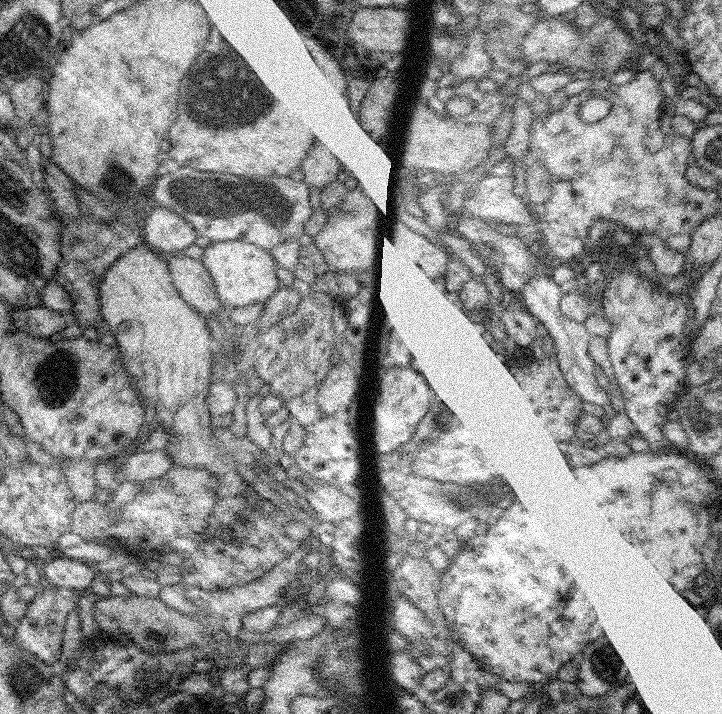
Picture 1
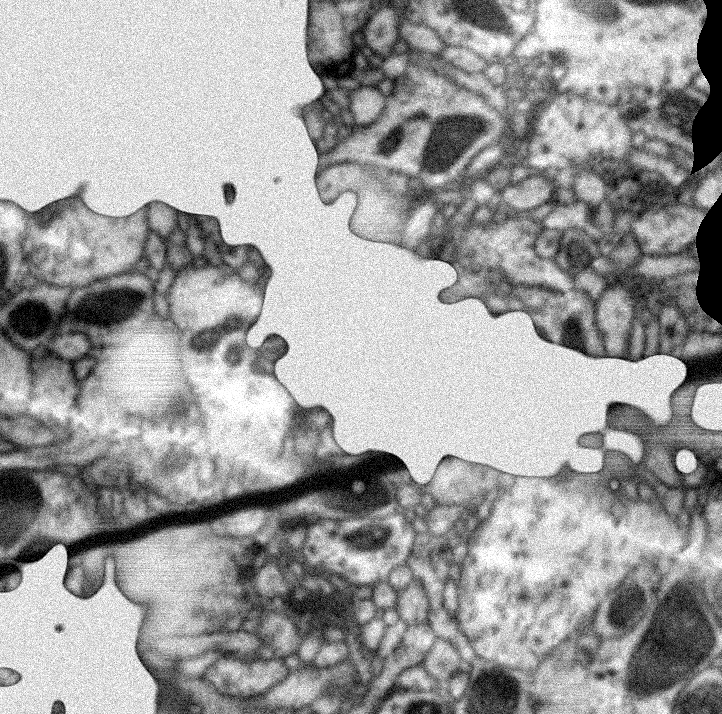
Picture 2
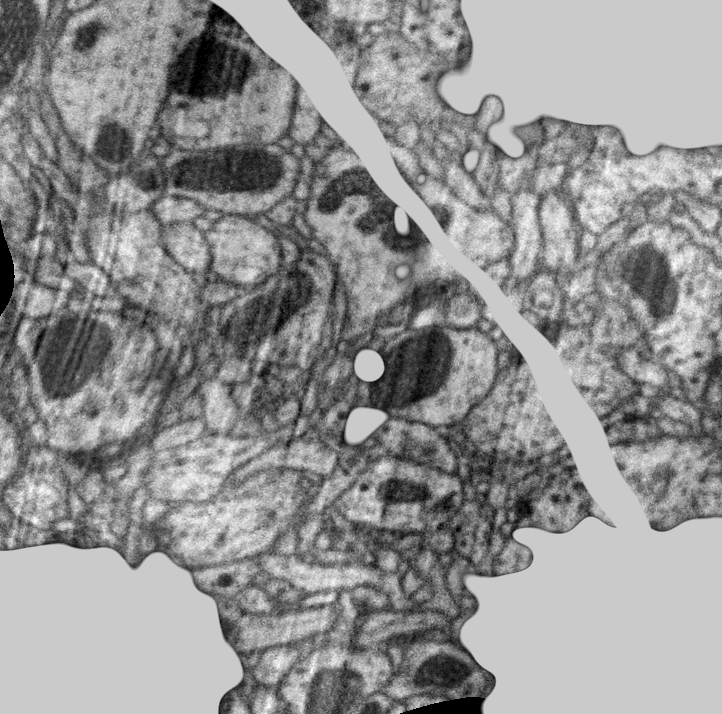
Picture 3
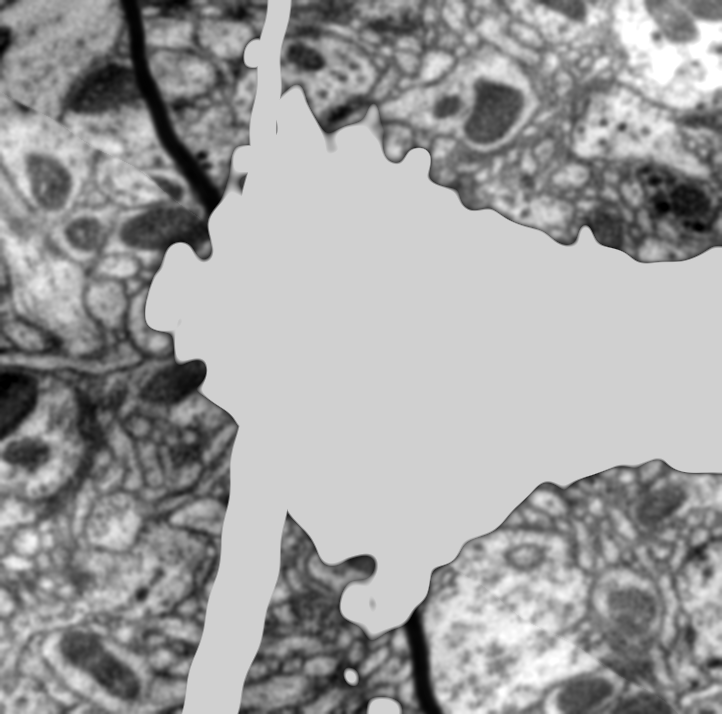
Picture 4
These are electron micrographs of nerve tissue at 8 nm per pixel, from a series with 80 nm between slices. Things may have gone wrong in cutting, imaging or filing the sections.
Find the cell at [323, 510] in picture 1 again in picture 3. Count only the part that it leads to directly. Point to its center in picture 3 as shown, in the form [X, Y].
[310, 455]

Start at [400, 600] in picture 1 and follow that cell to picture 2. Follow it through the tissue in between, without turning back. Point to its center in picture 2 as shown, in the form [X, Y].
[413, 603]

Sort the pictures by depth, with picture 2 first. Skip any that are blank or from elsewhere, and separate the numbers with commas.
2, 4, 3, 1

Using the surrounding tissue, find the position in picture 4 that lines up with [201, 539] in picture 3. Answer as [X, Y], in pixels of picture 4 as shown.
[123, 594]

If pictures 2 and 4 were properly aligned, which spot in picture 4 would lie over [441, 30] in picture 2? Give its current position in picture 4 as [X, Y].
[515, 5]

